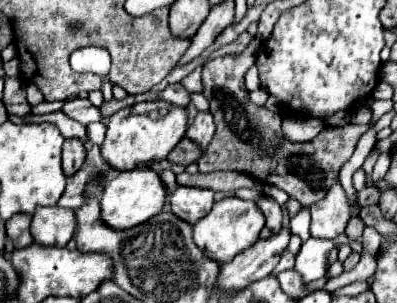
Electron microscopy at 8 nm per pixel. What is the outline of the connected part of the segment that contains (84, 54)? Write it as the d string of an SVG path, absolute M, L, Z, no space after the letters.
M86 46L78 48L70 54L70 66L74 72L92 72L102 78L102 92L104 100L112 100L112 84L108 80L110 72L110 54L106 48Z

